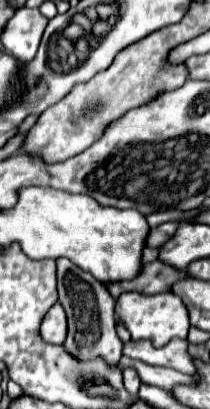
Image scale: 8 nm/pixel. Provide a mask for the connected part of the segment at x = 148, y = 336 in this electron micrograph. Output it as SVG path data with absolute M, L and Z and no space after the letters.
M136 291L122 293L116 299L116 321L126 327L132 335L134 341L152 341L156 347L168 343L170 339L186 339L190 321L188 321L188 311L182 303L182 299L174 293L160 293L160 295L140 295Z

